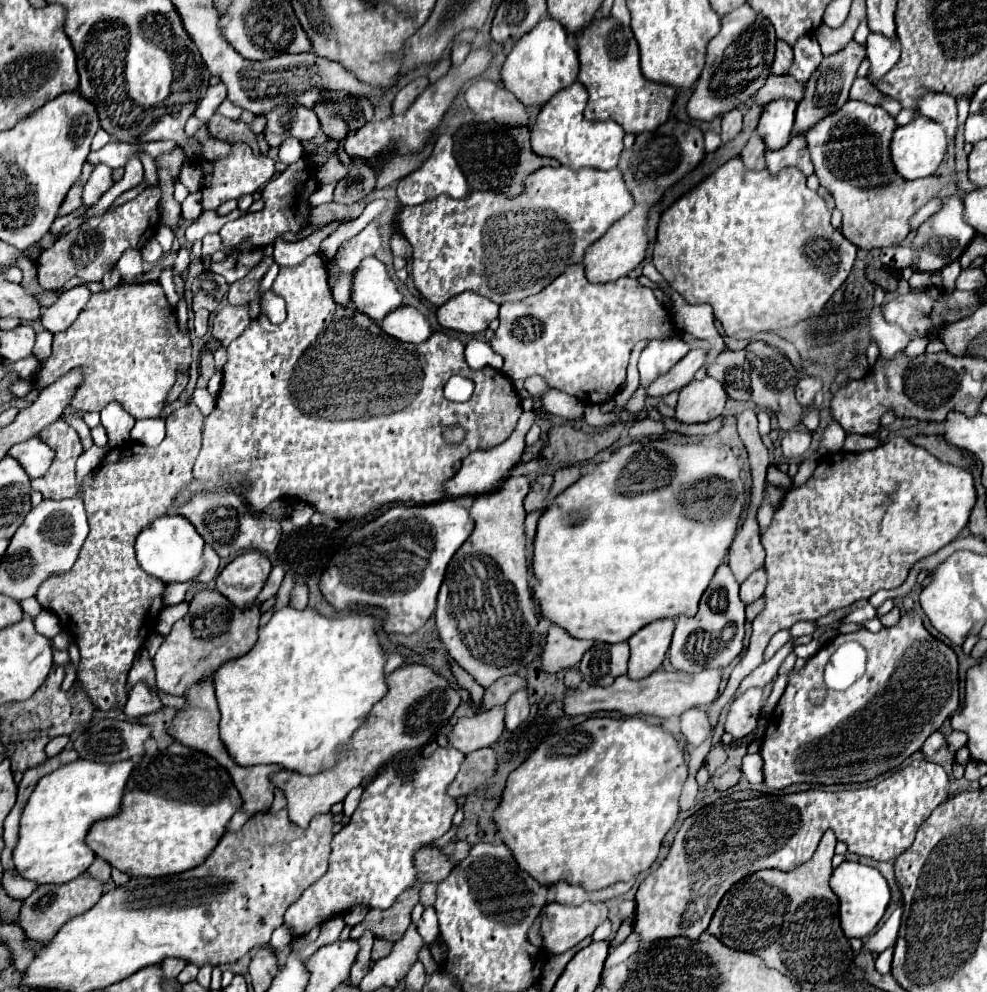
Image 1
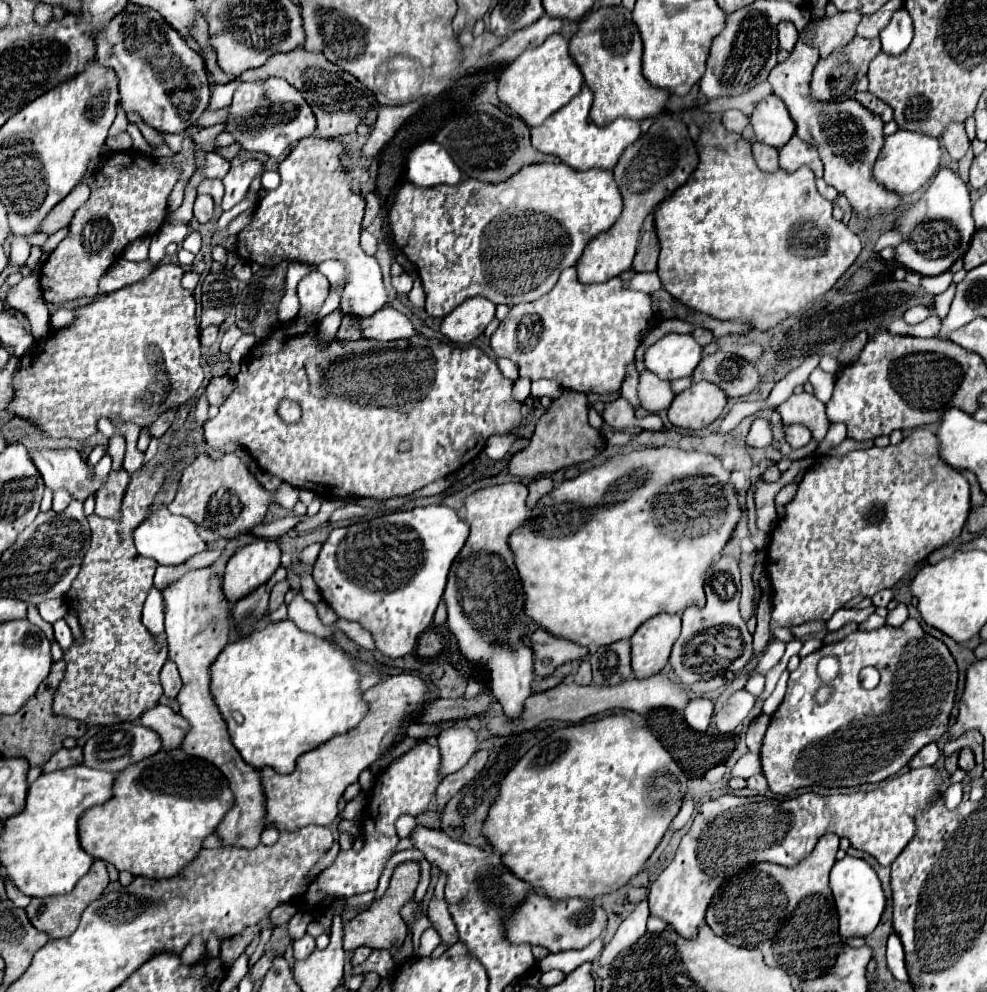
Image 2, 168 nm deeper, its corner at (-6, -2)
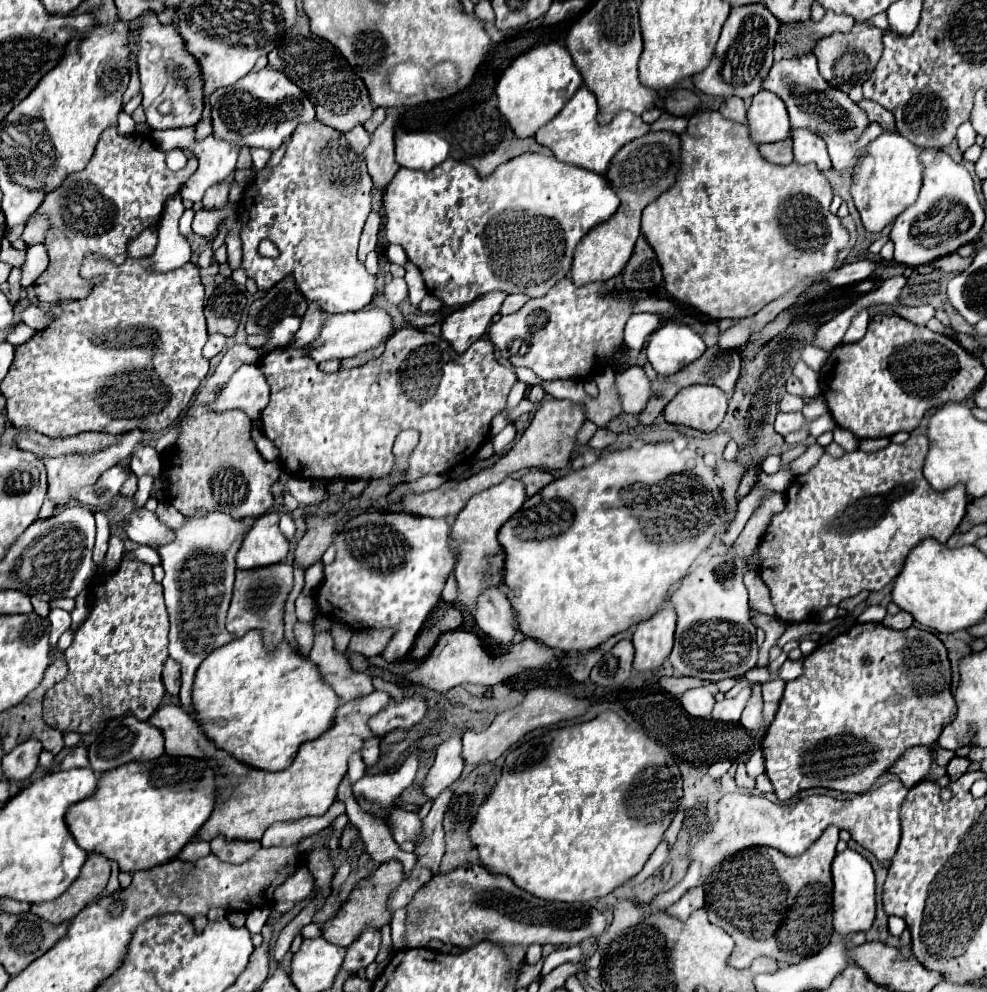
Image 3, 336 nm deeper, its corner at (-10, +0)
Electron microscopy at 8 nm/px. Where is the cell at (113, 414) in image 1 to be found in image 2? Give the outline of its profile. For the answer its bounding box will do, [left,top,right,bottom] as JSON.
[109,435,125,471]

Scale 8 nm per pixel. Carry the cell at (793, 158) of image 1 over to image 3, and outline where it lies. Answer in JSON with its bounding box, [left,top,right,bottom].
[793,129,831,171]

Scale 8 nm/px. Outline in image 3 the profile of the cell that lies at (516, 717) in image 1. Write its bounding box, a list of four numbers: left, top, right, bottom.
[475,589,517,649]

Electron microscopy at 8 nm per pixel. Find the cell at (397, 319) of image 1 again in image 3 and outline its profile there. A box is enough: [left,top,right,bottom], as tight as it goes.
[309,309,395,363]

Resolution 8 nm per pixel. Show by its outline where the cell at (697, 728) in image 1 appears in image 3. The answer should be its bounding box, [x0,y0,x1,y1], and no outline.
[681,689,715,719]

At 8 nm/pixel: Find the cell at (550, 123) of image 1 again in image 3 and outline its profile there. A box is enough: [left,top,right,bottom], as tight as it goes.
[535,85,651,173]

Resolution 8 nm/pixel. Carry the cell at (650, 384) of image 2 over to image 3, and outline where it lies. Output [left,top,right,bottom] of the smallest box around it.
[615,367,651,413]

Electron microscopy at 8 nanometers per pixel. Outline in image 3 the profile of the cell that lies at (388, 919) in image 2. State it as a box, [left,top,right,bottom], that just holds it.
[323,859,405,947]

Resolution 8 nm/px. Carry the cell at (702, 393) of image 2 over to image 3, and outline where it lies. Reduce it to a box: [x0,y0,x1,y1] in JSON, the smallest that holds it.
[665,385,727,433]

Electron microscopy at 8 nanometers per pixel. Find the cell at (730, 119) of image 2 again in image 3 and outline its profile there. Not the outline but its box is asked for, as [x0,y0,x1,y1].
[719,97,747,123]

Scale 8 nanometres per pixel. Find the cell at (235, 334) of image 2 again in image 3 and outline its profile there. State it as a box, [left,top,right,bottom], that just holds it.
[169,345,281,519]

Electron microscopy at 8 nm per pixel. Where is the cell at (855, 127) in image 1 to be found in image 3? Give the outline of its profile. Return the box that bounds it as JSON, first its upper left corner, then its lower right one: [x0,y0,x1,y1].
[763,53,869,175]

